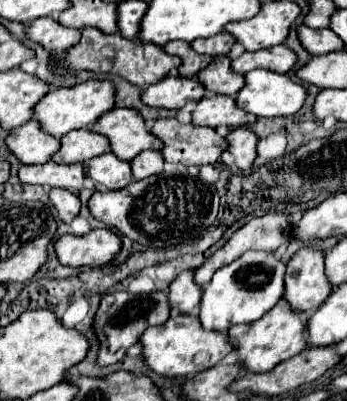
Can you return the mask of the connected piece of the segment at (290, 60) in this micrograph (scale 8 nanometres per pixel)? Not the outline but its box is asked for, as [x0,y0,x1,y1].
[232,45,296,75]

